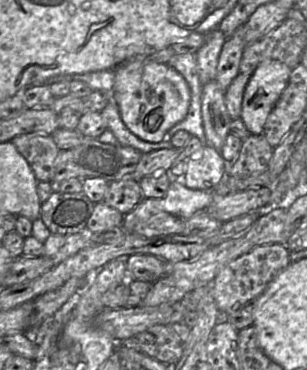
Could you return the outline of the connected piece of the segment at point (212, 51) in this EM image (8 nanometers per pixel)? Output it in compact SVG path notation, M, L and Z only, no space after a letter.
M214 29L206 34L204 45L195 52L202 87L210 81L216 81L219 55L226 39L220 29Z

